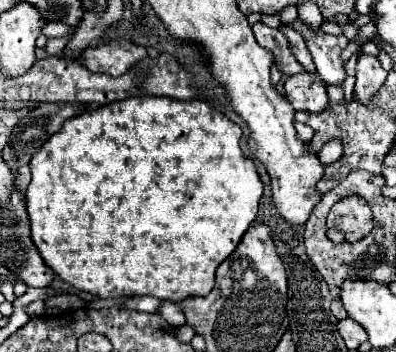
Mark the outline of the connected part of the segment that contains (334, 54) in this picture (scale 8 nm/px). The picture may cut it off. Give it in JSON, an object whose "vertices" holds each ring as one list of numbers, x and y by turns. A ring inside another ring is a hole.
{"vertices":[[295,19,293,23,289,23,289,27,297,29,303,35,305,45,311,51,315,69,321,75,321,79,329,85,341,85,343,79,347,77,347,73,345,73,345,67,343,67,339,55,349,43,347,37,345,35,327,35,321,29,313,31,301,19]]}

